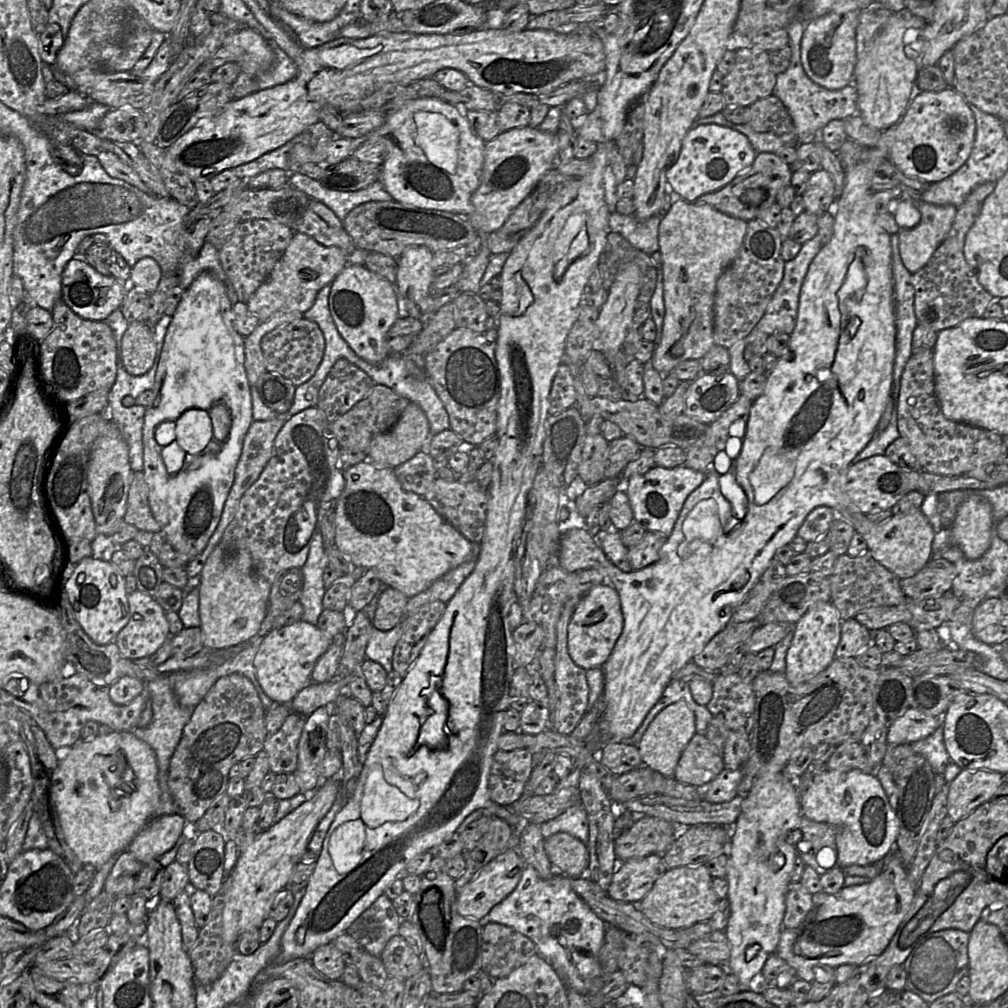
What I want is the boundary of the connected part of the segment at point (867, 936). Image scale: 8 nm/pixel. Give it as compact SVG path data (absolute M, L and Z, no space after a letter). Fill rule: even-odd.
M895 849L888 857L888 863L884 870L869 882L861 885L844 886L836 894L827 894L822 891L814 894L813 908L805 920L796 928L782 929L776 953L795 969L799 979L808 982L814 981L815 968L818 966L826 965L833 968L843 964L860 966L879 956L889 945L912 906L917 888L909 879L908 870Z

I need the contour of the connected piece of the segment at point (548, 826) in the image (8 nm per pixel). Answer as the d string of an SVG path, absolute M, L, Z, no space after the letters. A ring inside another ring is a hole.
M580 801L559 816L540 824L544 839L557 832L567 832L588 846L589 823L587 812Z

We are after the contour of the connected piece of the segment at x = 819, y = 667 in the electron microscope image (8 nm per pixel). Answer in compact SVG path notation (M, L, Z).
M818 602L794 625L794 635L786 655L784 675L793 684L800 684L824 670L835 658L841 638L843 620L832 602Z

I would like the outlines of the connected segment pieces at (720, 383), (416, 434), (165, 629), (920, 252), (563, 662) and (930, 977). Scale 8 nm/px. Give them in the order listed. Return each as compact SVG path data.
M729 371L721 374L701 373L690 383L684 414L704 424L711 424L740 396L740 381Z
M409 402L396 424L372 439L367 460L378 467L396 468L416 453L424 452L431 437L425 412Z
M137 589L128 595L128 604L130 620L114 642L124 658L150 657L170 636L166 612L155 598Z
M918 199L919 222L898 234L899 252L906 269L914 274L932 257L947 236L957 213L950 204L936 205Z
M572 598L565 604L556 627L555 697L551 727L564 735L570 735L589 710L589 685L586 678L586 669L578 666L570 657L567 640L568 625L581 599L582 598Z
M958 929L933 932L913 948L903 968L906 972L905 990L915 993L928 1004L956 991L959 980L968 973L969 933Z

